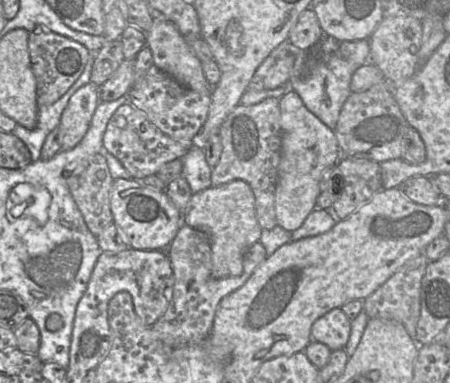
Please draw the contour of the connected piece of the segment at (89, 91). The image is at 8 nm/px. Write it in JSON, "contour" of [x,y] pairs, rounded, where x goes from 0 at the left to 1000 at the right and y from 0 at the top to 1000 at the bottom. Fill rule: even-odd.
{"contour":[[[207,214],[176,230],[142,285],[131,337],[136,392],[162,389],[191,352],[222,266],[222,225]]]}

